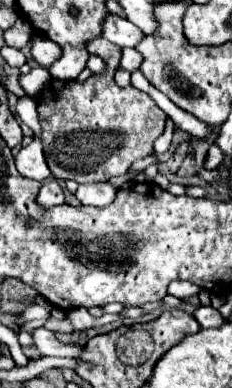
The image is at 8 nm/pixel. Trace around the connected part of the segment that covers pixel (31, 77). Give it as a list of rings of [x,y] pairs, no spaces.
[[[33,68],[29,74],[19,76],[19,84],[27,96],[37,96],[49,80],[51,80],[51,74],[47,68]]]

